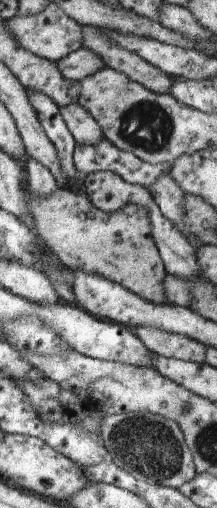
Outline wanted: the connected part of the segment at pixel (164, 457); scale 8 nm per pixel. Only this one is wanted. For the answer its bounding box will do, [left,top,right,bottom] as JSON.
[99,412,196,489]

